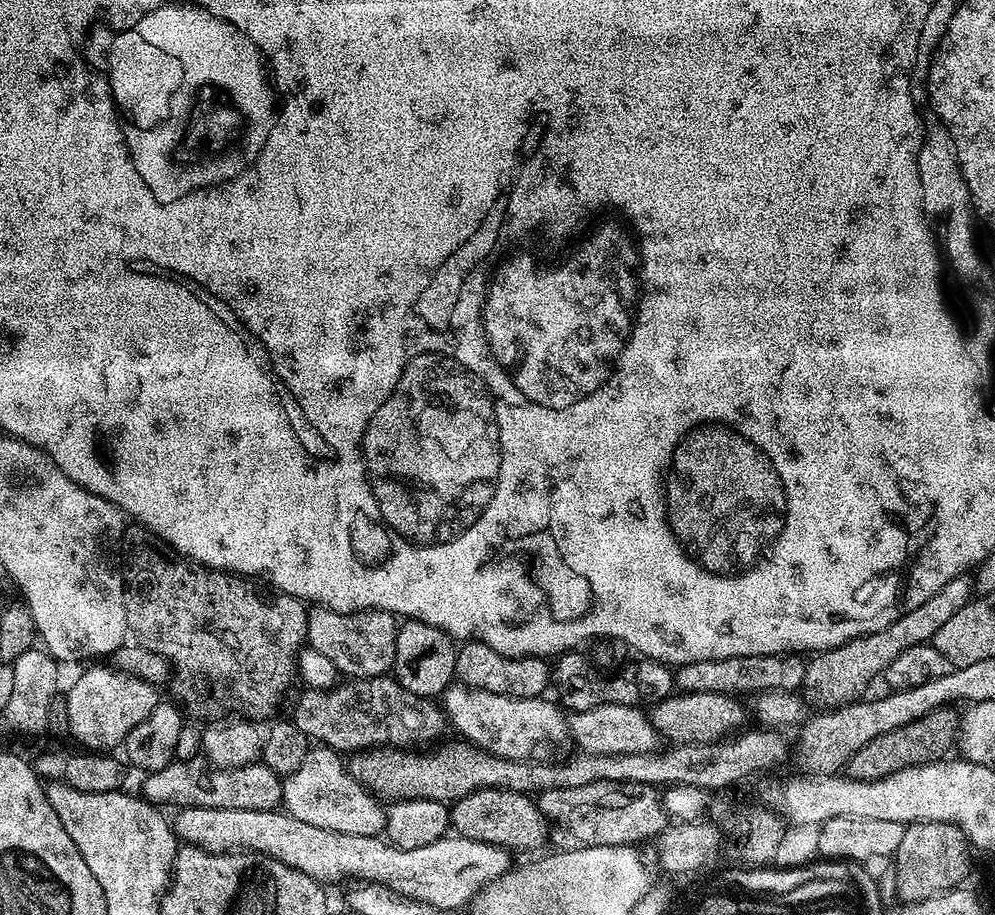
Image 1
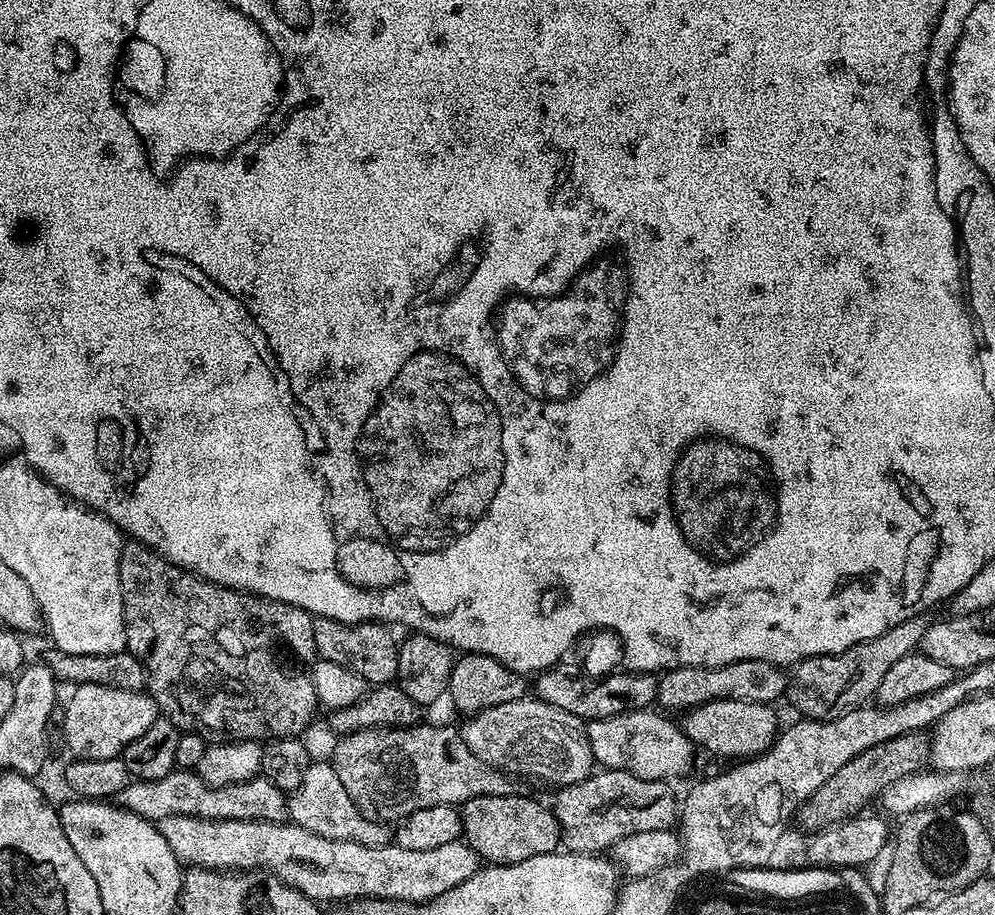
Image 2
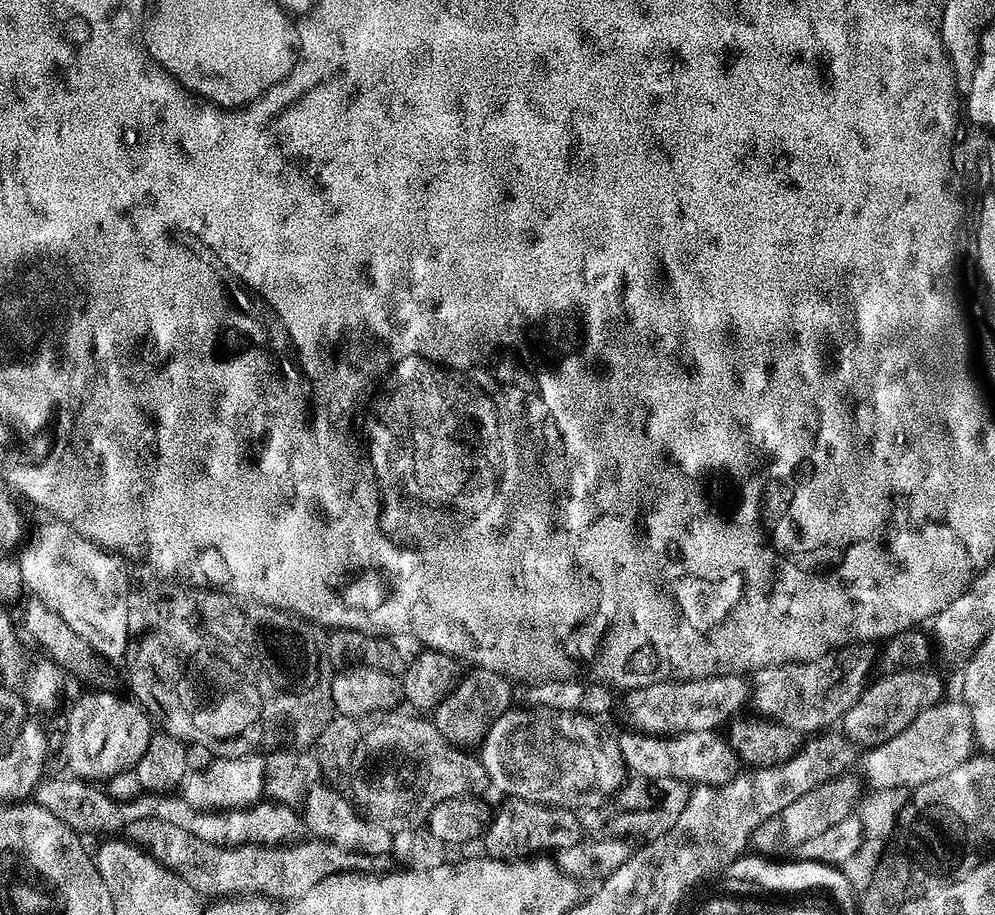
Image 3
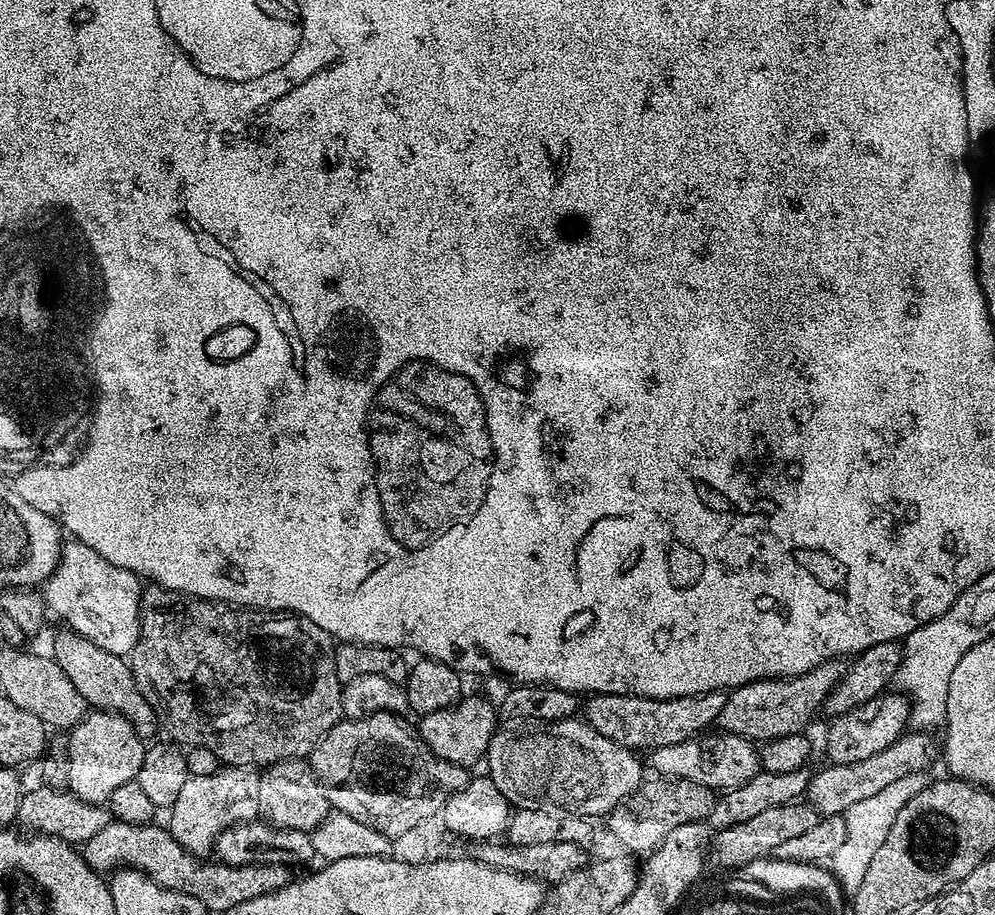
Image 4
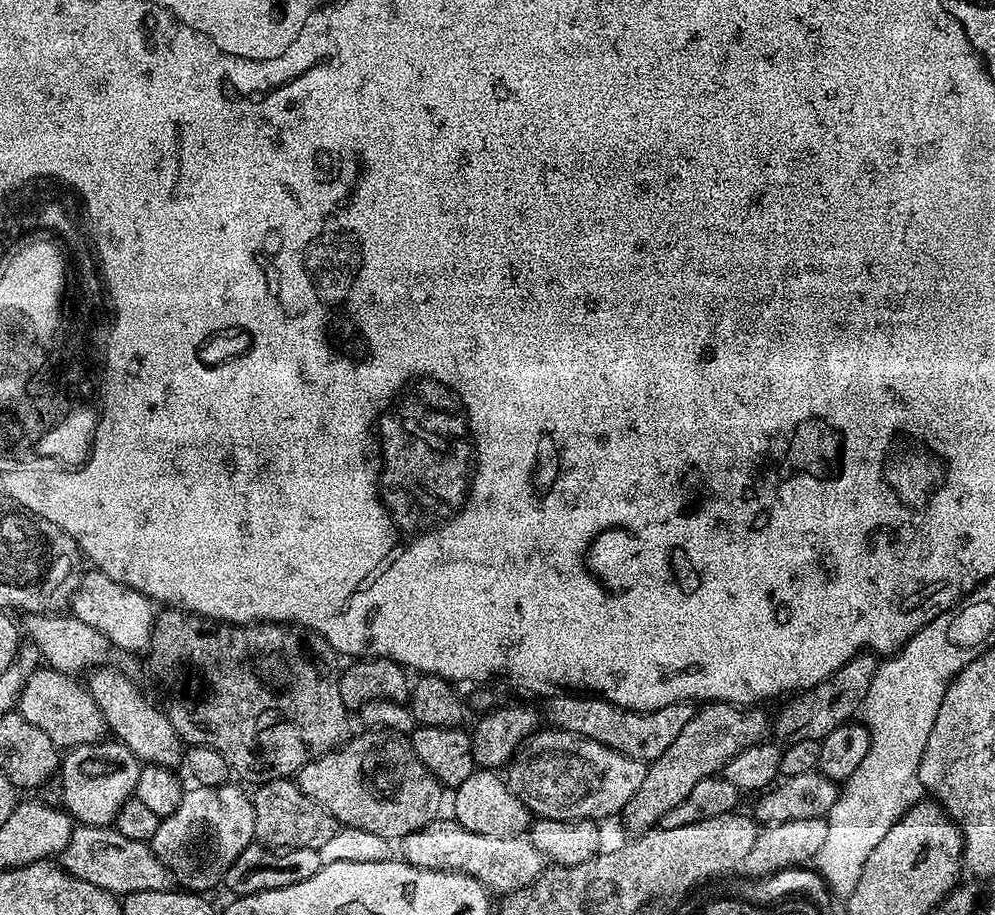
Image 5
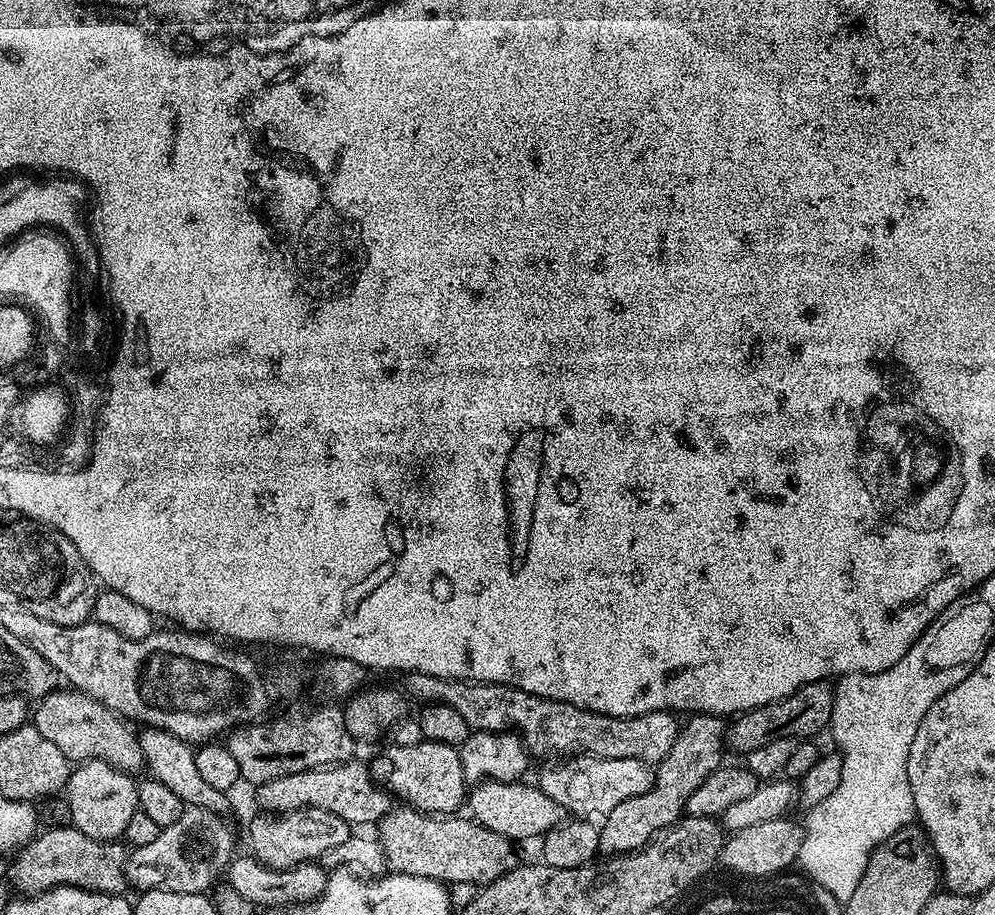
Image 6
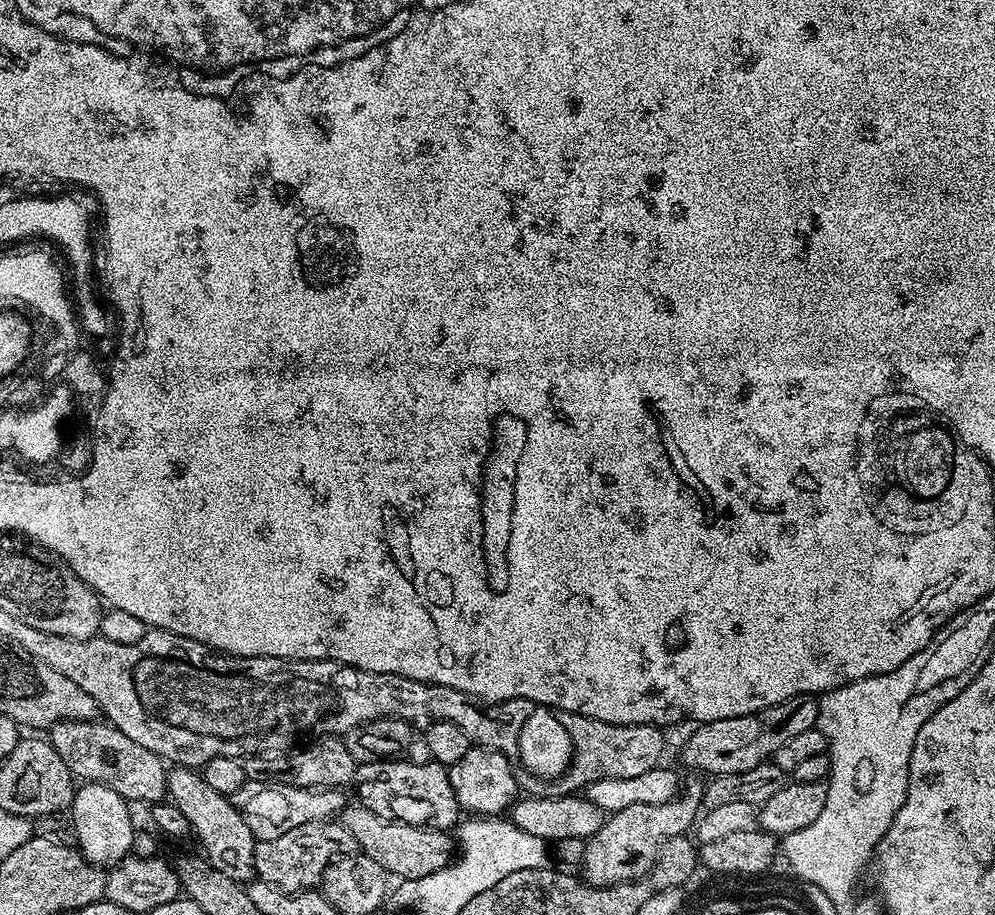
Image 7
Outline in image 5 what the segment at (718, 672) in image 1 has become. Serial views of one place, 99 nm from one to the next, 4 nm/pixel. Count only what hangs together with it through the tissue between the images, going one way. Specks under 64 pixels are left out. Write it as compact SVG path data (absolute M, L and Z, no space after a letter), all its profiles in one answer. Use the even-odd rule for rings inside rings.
M557 694L545 704L548 705L545 706L544 712L548 715L549 722L552 723L549 725L565 732L575 732L598 742L602 746L610 746L610 750L618 750L630 758L645 762L654 761L663 754L666 746L670 746L670 742L674 742L674 738L678 738L678 734L682 734L686 722L690 722L694 711L693 705L685 702L662 706L662 710L654 710L653 712L631 712L625 708L614 706L609 700L601 700L600 697L591 694Z

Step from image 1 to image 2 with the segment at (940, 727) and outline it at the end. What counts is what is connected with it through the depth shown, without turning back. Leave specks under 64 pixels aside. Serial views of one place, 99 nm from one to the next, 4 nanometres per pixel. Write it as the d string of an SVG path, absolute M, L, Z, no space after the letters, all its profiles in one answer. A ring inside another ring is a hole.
M915 732L904 734L902 738L892 738L890 742L880 742L878 746L870 746L870 750L862 750L858 758L850 758L850 762L846 762L834 778L822 782L822 786L818 786L818 790L814 790L814 794L800 805L798 820L800 816L801 826L815 834L861 815L867 809L864 807L871 800L879 801L884 791L894 786L894 782L921 771L929 763L931 749L931 739L924 732Z

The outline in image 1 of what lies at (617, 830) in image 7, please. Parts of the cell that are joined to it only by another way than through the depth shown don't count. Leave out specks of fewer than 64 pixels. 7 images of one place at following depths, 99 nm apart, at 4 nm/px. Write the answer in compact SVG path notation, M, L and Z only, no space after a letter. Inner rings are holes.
M965 574L946 582L934 598L922 602L914 610L902 614L898 622L894 622L886 630L878 630L874 634L866 634L854 638L837 648L831 648L828 652L813 655L807 661L808 669L804 679L807 691L812 691L824 706L843 706L854 704L865 695L864 692L877 679L883 677L884 671L902 654L902 650L910 650L910 646L918 646L931 641L934 634L962 610L974 598L974 580L971 575Z

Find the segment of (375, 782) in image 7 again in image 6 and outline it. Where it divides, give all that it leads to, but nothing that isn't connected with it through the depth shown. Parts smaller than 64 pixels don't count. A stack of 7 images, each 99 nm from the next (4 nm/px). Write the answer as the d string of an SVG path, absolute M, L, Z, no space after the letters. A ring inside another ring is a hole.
M422 739L416 746L389 747L370 763L372 779L385 792L395 799L397 796L398 799L405 800L409 809L430 816L450 816L461 811L459 808L462 808L466 800L466 781L459 748L426 739Z

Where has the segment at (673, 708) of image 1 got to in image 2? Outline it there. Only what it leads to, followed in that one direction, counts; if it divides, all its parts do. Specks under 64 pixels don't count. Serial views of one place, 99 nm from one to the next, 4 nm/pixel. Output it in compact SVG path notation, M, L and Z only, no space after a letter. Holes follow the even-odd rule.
M715 700L683 713L682 729L697 749L705 748L712 756L725 756L728 762L740 762L764 755L776 743L782 724L776 721L774 709L772 704Z

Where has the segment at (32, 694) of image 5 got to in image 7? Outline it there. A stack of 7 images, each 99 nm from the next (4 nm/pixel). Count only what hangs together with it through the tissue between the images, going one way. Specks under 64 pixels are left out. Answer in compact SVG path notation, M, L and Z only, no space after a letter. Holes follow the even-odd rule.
M63 720L52 725L50 743L58 750L58 758L66 762L77 781L110 786L123 800L141 800L145 806L161 803L168 794L168 768L154 750L138 746L122 730L107 722Z

